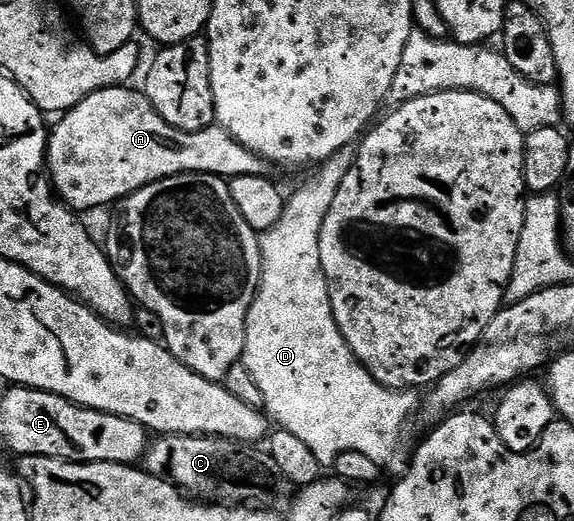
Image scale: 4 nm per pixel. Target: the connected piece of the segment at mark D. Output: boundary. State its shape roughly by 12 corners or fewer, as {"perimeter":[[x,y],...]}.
{"perimeter":[[355,143],[259,235],[241,362],[320,465],[409,466],[421,399],[337,329],[321,225]]}

